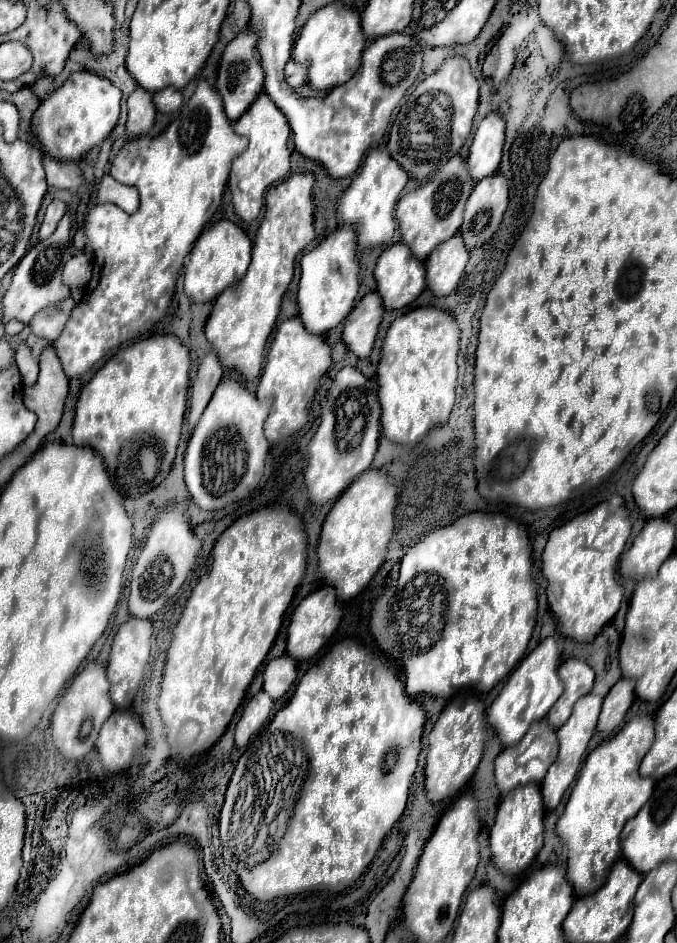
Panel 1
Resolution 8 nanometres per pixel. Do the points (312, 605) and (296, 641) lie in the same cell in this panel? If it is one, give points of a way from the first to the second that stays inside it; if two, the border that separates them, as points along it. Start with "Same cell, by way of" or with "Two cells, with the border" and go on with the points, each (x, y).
Same cell, by way of (300, 614)

